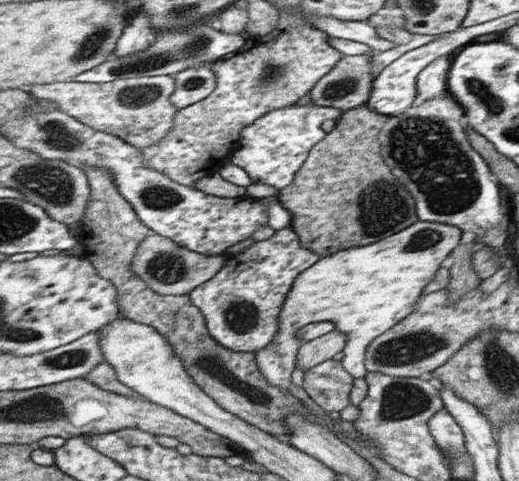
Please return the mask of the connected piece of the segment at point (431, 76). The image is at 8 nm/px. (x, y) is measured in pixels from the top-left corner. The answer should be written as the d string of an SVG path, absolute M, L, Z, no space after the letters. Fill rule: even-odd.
M445 54L429 62L418 74L416 80L417 96L412 102L413 106L423 104L431 98L441 98L447 91L447 78L453 54Z

